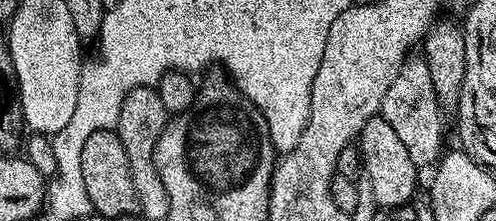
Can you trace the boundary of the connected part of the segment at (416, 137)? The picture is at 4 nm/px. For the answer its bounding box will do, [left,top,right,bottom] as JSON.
[380,57,446,168]

